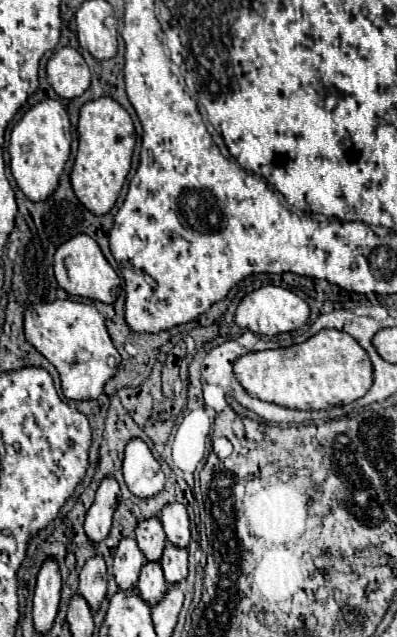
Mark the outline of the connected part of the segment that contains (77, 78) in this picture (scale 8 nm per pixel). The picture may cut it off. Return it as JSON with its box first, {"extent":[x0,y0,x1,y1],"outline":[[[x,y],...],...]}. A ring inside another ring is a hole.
{"extent":[47,47,91,99],"outline":[[[63,47],[49,59],[47,79],[59,97],[75,99],[89,89],[91,71],[77,49]]]}

